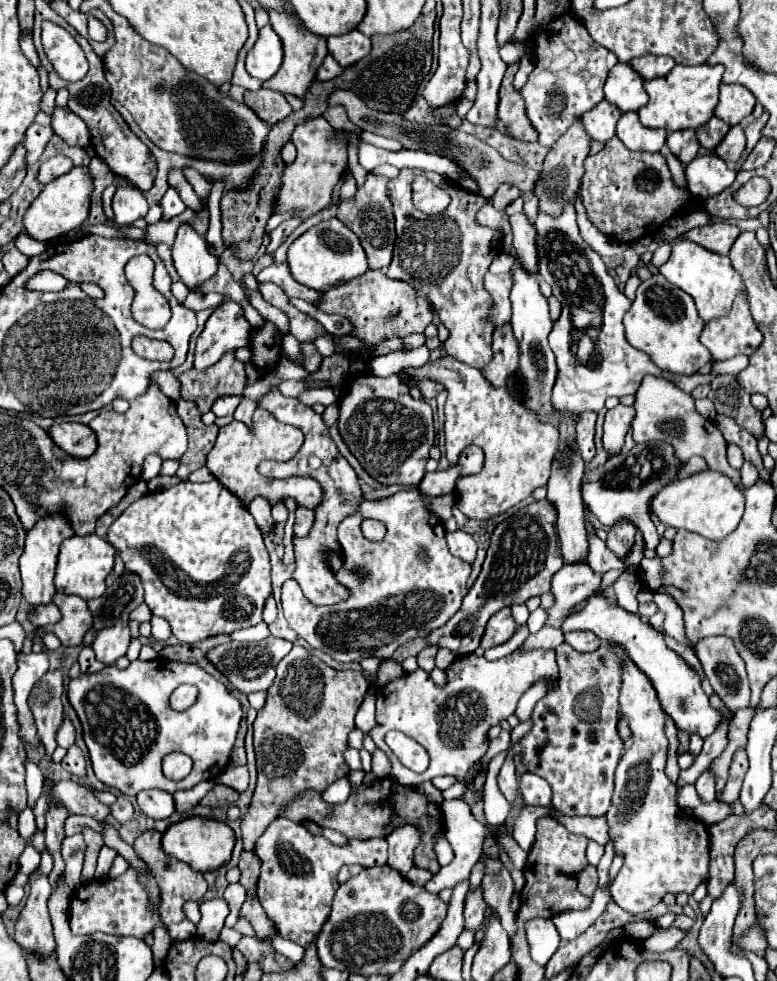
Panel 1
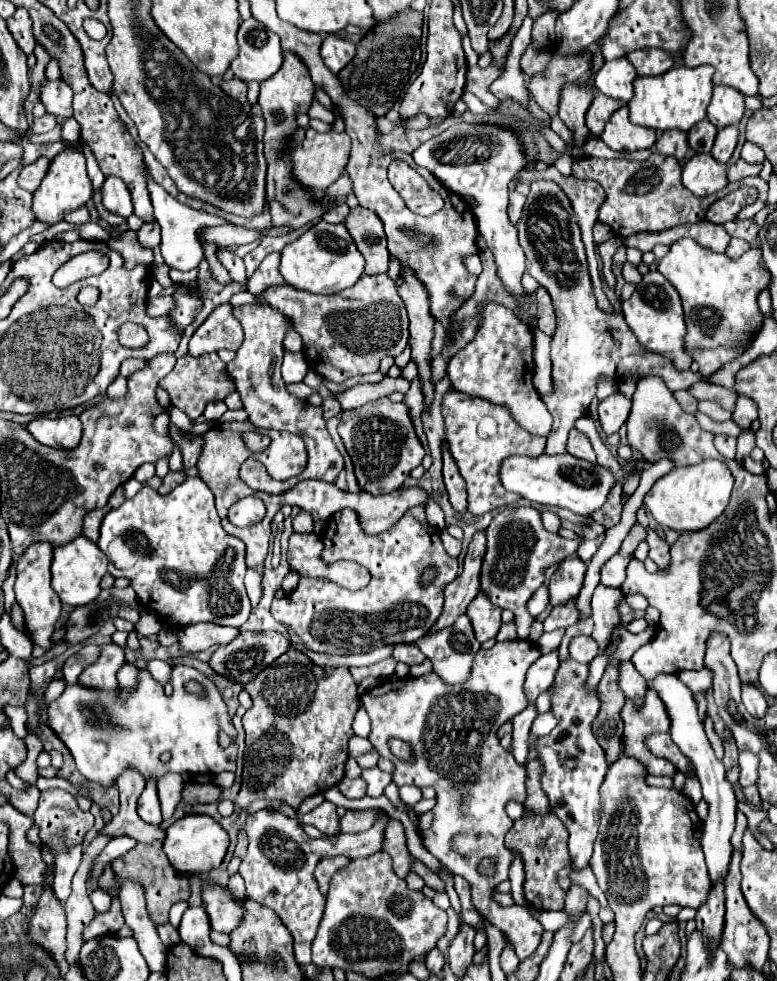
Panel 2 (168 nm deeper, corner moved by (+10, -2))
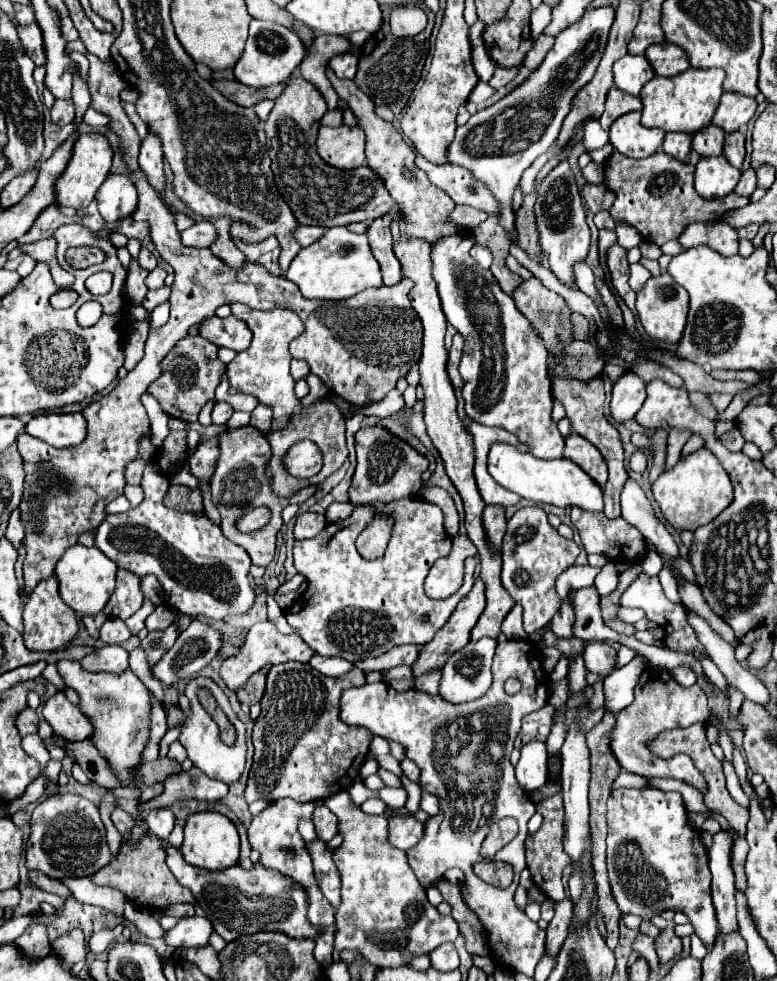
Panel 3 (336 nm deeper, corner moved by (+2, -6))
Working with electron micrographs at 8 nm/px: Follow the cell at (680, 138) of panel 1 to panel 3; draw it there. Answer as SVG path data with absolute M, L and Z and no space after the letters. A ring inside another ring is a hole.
M677 132L677 134L667 134L663 140L663 150L677 160L687 160L691 152L691 134Z

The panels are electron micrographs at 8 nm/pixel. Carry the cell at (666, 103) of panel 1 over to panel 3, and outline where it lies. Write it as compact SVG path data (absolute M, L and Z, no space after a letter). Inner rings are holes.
M687 68L677 76L651 78L641 90L641 98L643 98L641 124L645 128L657 126L665 132L689 132L689 134L709 126L715 108L719 106L719 98L723 94L723 86L721 86L723 78L725 72L721 68L707 68L707 70Z

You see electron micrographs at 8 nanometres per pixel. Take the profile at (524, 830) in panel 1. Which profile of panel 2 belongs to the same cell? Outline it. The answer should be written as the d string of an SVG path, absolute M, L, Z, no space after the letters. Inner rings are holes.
M511 850L511 868L509 868L509 882L511 882L511 894L513 894L513 900L515 904L527 904L525 898L523 898L523 860L517 852Z

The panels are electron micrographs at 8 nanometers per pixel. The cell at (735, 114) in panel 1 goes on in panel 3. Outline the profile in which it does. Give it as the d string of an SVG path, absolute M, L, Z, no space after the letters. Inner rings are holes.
M723 92L721 102L713 116L713 124L725 132L735 132L747 126L747 122L755 116L755 110L757 110L755 98L735 92Z

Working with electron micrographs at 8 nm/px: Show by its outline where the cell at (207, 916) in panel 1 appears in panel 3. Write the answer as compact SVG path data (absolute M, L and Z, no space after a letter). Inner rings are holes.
M193 916L193 918L181 918L171 930L165 932L163 942L171 948L181 948L181 946L205 946L211 934L211 922L203 916Z

